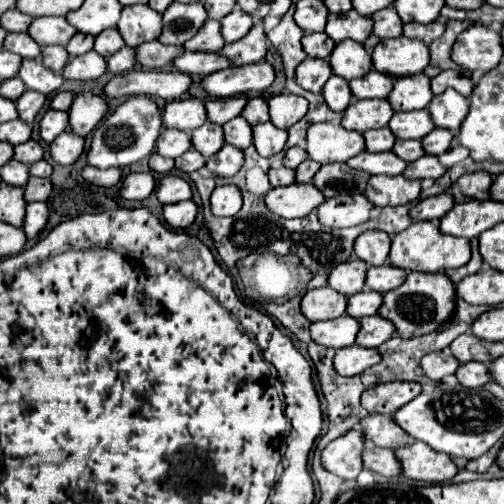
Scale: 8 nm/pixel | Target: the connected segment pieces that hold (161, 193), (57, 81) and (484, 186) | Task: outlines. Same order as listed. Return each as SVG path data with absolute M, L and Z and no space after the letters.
M166 174L158 180L156 196L162 204L176 204L176 202L192 198L192 188L184 178L174 176L174 174Z
M24 60L18 76L26 84L26 88L38 90L42 94L52 94L64 82L64 78L60 74L48 72L48 68L44 68L44 64L40 60Z
M484 170L464 174L452 184L452 194L456 202L468 202L468 200L488 200L488 190L492 186L492 176Z

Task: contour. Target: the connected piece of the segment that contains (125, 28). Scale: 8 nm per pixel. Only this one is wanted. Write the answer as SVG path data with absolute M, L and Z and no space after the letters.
M134 4L124 8L116 28L120 30L124 42L136 48L136 44L158 40L160 24L162 24L162 14L152 10L148 4Z

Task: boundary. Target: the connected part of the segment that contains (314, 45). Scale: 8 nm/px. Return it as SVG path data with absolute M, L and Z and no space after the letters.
M314 32L314 34L308 34L308 36L304 34L302 46L304 46L304 52L310 58L324 58L324 60L328 60L330 54L332 54L332 48L336 46L336 42L330 40L330 36L326 32Z

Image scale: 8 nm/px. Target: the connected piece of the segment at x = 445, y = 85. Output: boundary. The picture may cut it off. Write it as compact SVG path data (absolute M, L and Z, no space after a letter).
M444 70L444 72L440 72L438 76L434 76L432 78L432 92L434 94L442 94L444 90L448 90L448 88L454 88L456 92L460 92L462 96L470 96L472 94L472 88L476 86L476 82L470 78L470 76L466 76L466 74L462 74L462 72L456 72L456 70Z

